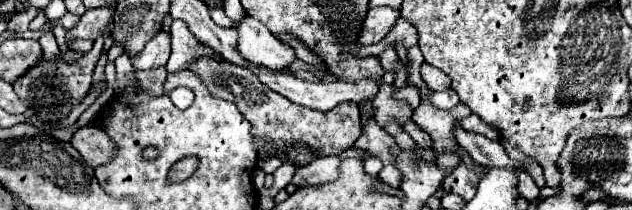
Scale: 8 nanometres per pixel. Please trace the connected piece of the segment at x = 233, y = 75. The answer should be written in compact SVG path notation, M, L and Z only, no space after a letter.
M198 57L186 69L194 71L214 97L232 101L238 107L238 111L252 125L254 149L258 153L266 153L264 141L270 141L276 151L274 155L280 157L282 161L288 161L288 151L296 143L306 145L308 149L312 149L312 153L318 155L340 155L344 149L354 147L356 139L362 133L360 110L358 104L354 102L341 103L328 113L300 107L290 99L278 95L276 91L264 87L260 81L256 81L256 77L248 69L236 67L218 57Z

